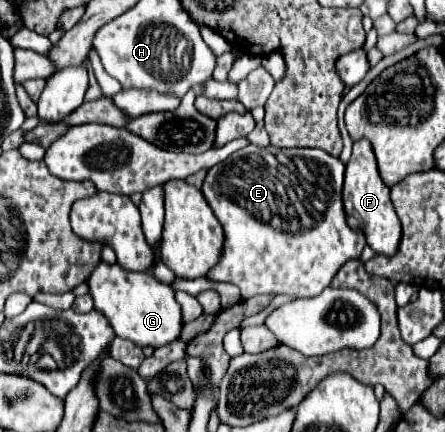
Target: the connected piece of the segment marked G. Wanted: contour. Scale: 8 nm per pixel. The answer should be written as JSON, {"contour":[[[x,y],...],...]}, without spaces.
{"contour":[[[100,262],[88,276],[88,286],[94,298],[94,308],[108,318],[116,336],[132,340],[142,348],[160,348],[180,338],[184,322],[180,304],[174,298],[174,290],[166,284],[160,284],[152,274],[132,272],[120,268],[120,264]]]}

